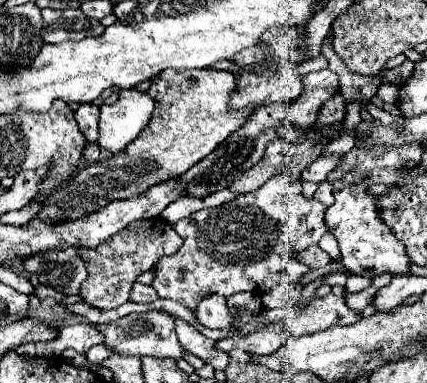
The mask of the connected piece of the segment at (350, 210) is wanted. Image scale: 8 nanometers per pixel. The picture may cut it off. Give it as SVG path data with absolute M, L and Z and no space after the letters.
M345 187L335 193L335 203L325 213L325 223L333 231L341 249L341 263L347 273L363 275L373 279L381 273L391 275L409 275L409 259L405 255L405 247L395 239L391 229L381 223L375 209L375 197L367 195L365 187Z

